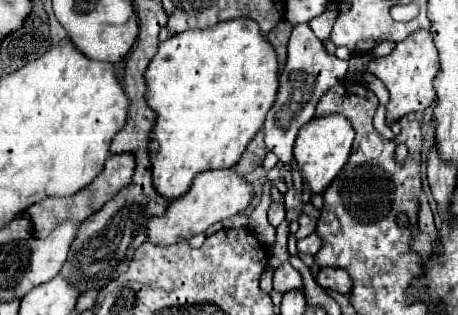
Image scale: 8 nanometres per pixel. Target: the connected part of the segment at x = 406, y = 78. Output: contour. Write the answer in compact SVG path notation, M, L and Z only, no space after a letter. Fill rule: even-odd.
M416 31L408 39L396 43L390 55L380 57L368 65L368 71L374 73L390 93L390 101L386 105L386 125L388 127L396 123L398 119L402 119L404 115L414 113L414 111L424 111L426 107L432 105L432 101L436 99L436 91L432 83L434 83L438 69L440 69L438 51L434 47L430 31Z

